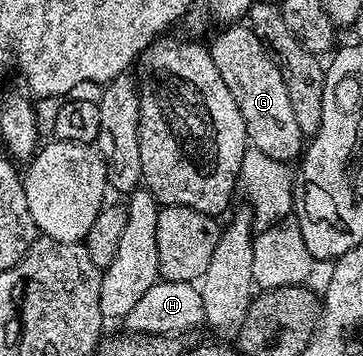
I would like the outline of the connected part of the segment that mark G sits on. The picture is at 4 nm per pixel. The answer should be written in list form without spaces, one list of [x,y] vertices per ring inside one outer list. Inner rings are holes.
[[[232,22],[212,38],[209,51],[213,58],[213,66],[221,78],[225,78],[225,86],[229,86],[229,94],[237,102],[241,110],[241,118],[245,118],[245,130],[250,147],[256,148],[269,158],[290,161],[290,156],[302,157],[305,151],[305,137],[301,126],[297,126],[297,117],[293,114],[293,106],[289,103],[289,90],[285,90],[285,82],[281,78],[281,70],[269,58],[265,46],[253,34],[250,26],[243,22]]]

